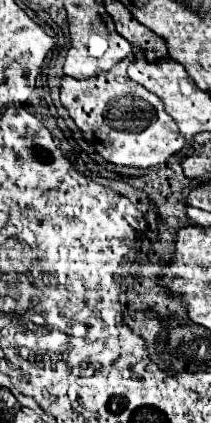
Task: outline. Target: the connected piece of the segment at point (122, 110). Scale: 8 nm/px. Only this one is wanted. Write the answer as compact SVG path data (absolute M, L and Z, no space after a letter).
M130 57L116 63L110 71L98 71L84 81L64 77L60 83L60 101L82 131L82 137L108 163L136 169L162 165L186 145L186 139L180 135L162 101L126 75L128 65Z

